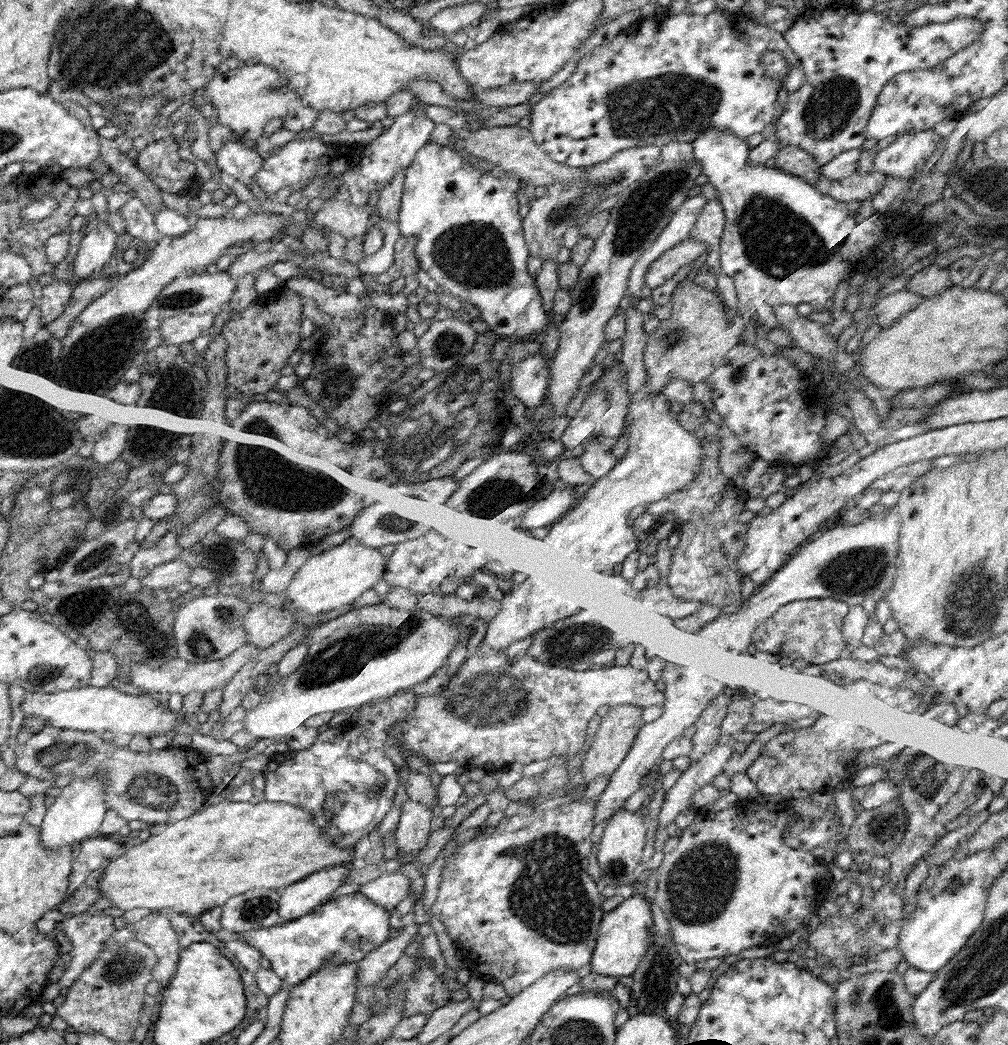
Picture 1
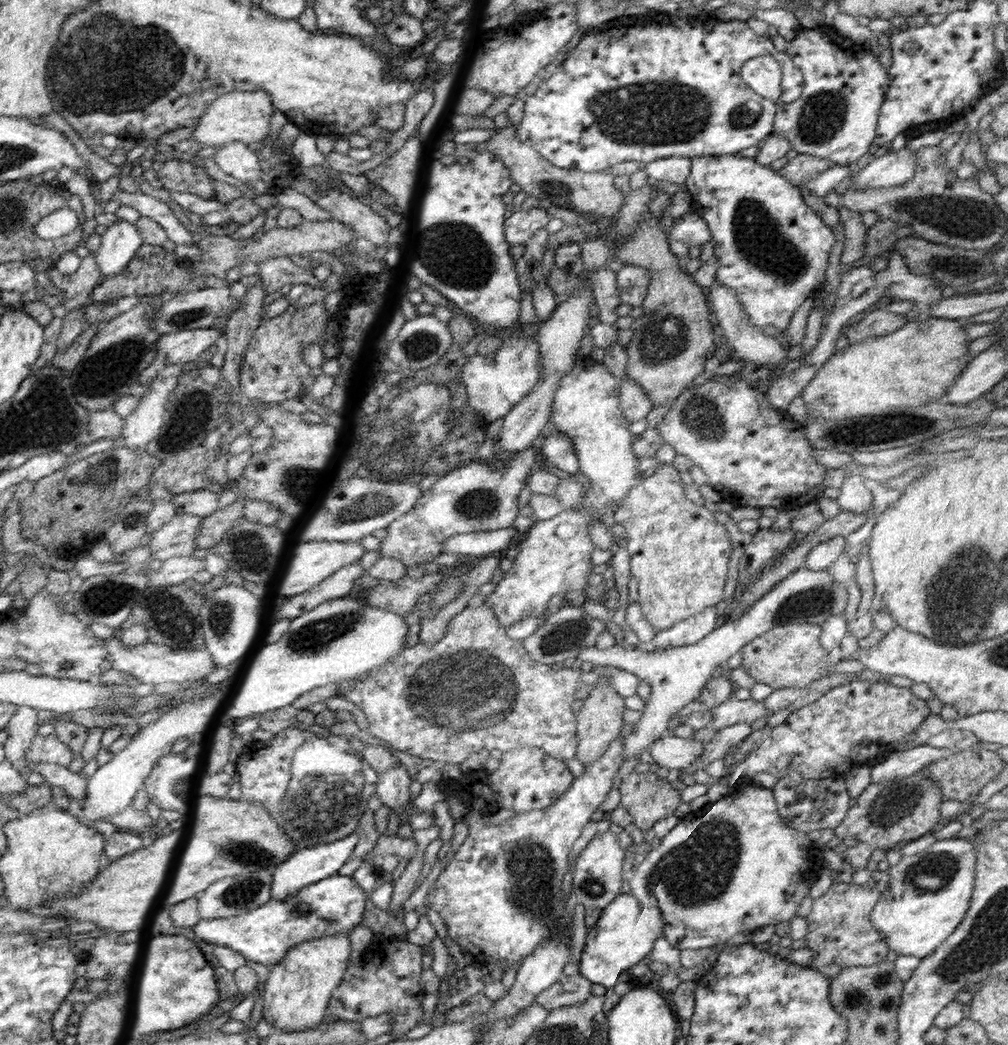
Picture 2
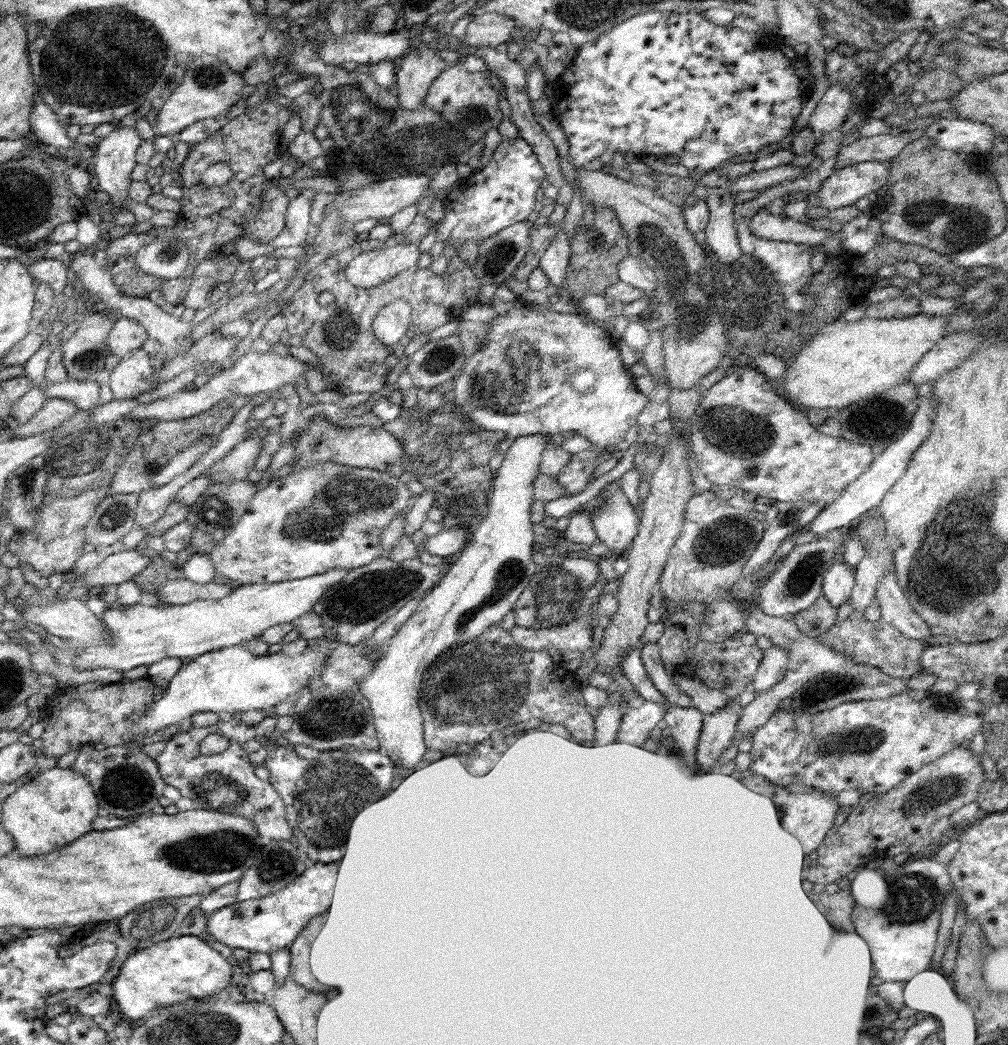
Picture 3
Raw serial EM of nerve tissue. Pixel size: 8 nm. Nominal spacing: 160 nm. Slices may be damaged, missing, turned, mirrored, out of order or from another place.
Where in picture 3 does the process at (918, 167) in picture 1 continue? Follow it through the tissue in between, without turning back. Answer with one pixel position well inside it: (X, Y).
(847, 186)

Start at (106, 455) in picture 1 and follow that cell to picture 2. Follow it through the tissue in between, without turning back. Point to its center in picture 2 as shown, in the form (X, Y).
(139, 429)

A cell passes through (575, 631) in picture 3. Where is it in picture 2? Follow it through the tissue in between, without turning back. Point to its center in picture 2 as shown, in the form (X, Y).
(678, 676)

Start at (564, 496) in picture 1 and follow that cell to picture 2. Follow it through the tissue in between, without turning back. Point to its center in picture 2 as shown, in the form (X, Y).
(479, 545)

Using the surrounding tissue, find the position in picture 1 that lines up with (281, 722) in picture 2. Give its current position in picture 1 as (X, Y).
(305, 734)

